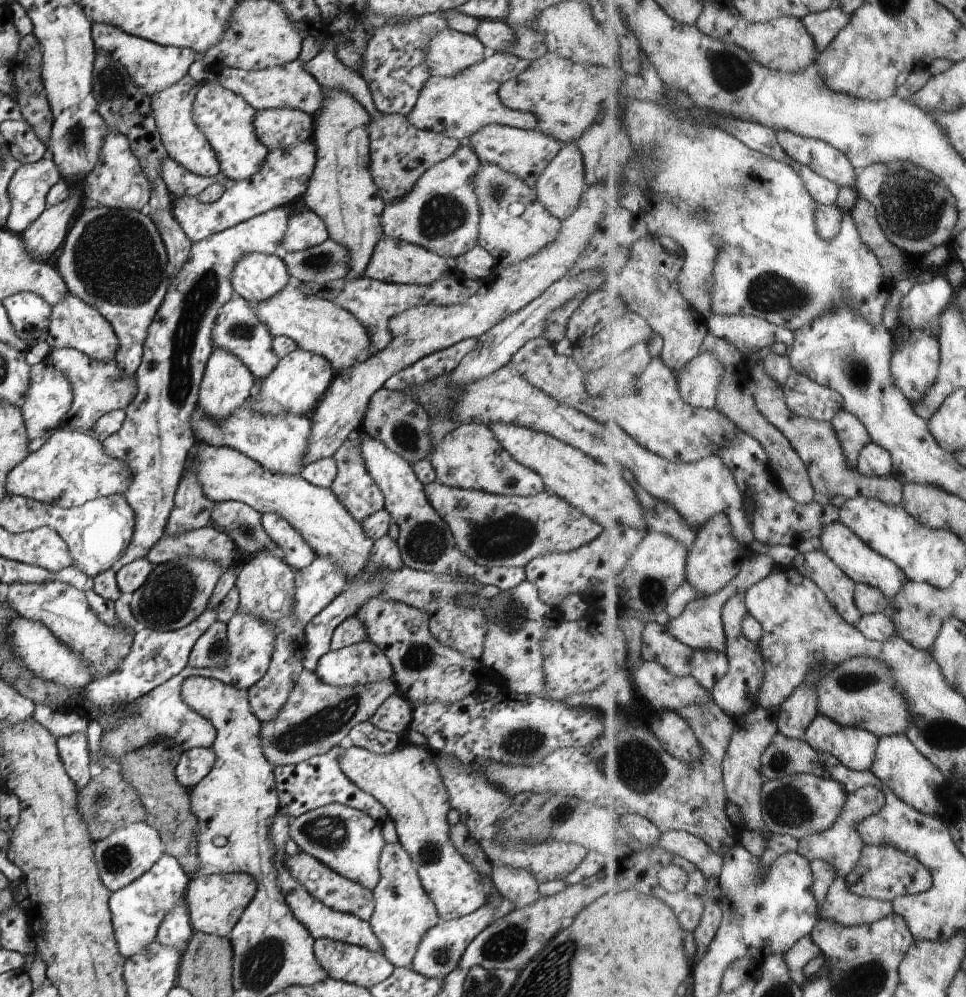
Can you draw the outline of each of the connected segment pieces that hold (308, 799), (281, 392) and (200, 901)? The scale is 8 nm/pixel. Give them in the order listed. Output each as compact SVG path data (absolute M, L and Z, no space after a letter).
M336 745L330 748L327 753L313 756L308 760L277 766L273 771L279 794L279 812L293 820L328 803L340 803L368 813L368 816L371 816L376 822L383 823L388 819L389 814L384 806L372 795L362 792L360 787L352 784L343 773L339 760L344 751L344 747Z
M298 348L281 358L267 377L257 381L259 394L250 396L253 398L253 409L264 414L287 412L310 417L335 375L331 362L324 355Z
M224 872L192 878L185 889L184 896L191 927L198 933L228 937L243 910L252 900L256 889L257 882L254 877L246 873Z

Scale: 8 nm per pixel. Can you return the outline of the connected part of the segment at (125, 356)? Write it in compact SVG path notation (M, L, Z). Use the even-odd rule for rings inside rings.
M95 205L79 209L78 216L69 225L63 244L64 250L58 256L56 265L58 274L61 274L72 294L79 296L90 306L96 307L96 310L110 321L119 342L115 360L120 368L125 370L127 376L136 378L135 373L143 357L147 330L170 283L167 252L157 226L141 211Z

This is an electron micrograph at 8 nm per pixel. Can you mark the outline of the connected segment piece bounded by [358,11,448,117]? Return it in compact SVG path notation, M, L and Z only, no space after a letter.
M447 12L430 13L414 20L383 26L369 40L363 54L365 63L358 72L368 83L373 103L380 112L406 117L414 108L421 88L431 76L425 61L425 48L435 34L448 29L445 18Z

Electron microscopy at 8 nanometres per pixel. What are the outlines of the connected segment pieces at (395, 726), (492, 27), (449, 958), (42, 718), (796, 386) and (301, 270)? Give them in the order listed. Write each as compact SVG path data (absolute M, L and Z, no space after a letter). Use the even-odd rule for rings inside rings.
M396 692L376 709L369 721L377 729L398 735L400 732L408 732L413 709L410 702Z
M480 19L475 35L485 46L488 53L502 53L515 39L514 31L501 20Z
M503 898L497 907L484 904L469 915L446 922L438 922L422 937L410 968L422 976L442 980L458 966L466 947L472 942L472 939L476 938L476 935L480 934L480 931L484 930L490 923L508 914L514 908L511 901Z
M35 703L33 717L56 738L75 732L86 733L87 719L82 718L75 711L62 710L54 703Z
M794 373L785 384L788 404L805 417L833 421L847 408L846 397L835 388Z
M330 238L300 252L287 252L282 260L295 282L326 285L349 272L348 250Z

